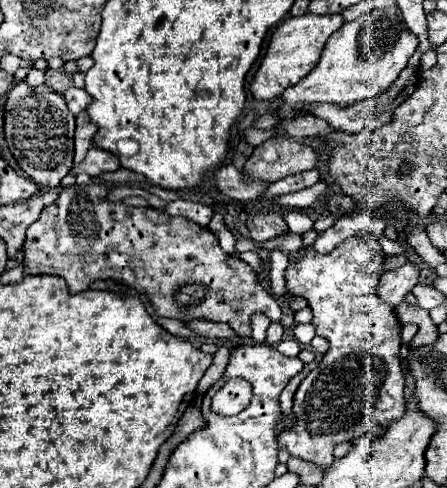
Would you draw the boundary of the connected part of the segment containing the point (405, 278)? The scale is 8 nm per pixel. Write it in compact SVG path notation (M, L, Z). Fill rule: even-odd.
M406 262L400 268L384 272L378 286L380 300L390 302L392 306L400 304L404 296L418 284L418 280L420 280L420 270L412 262Z

